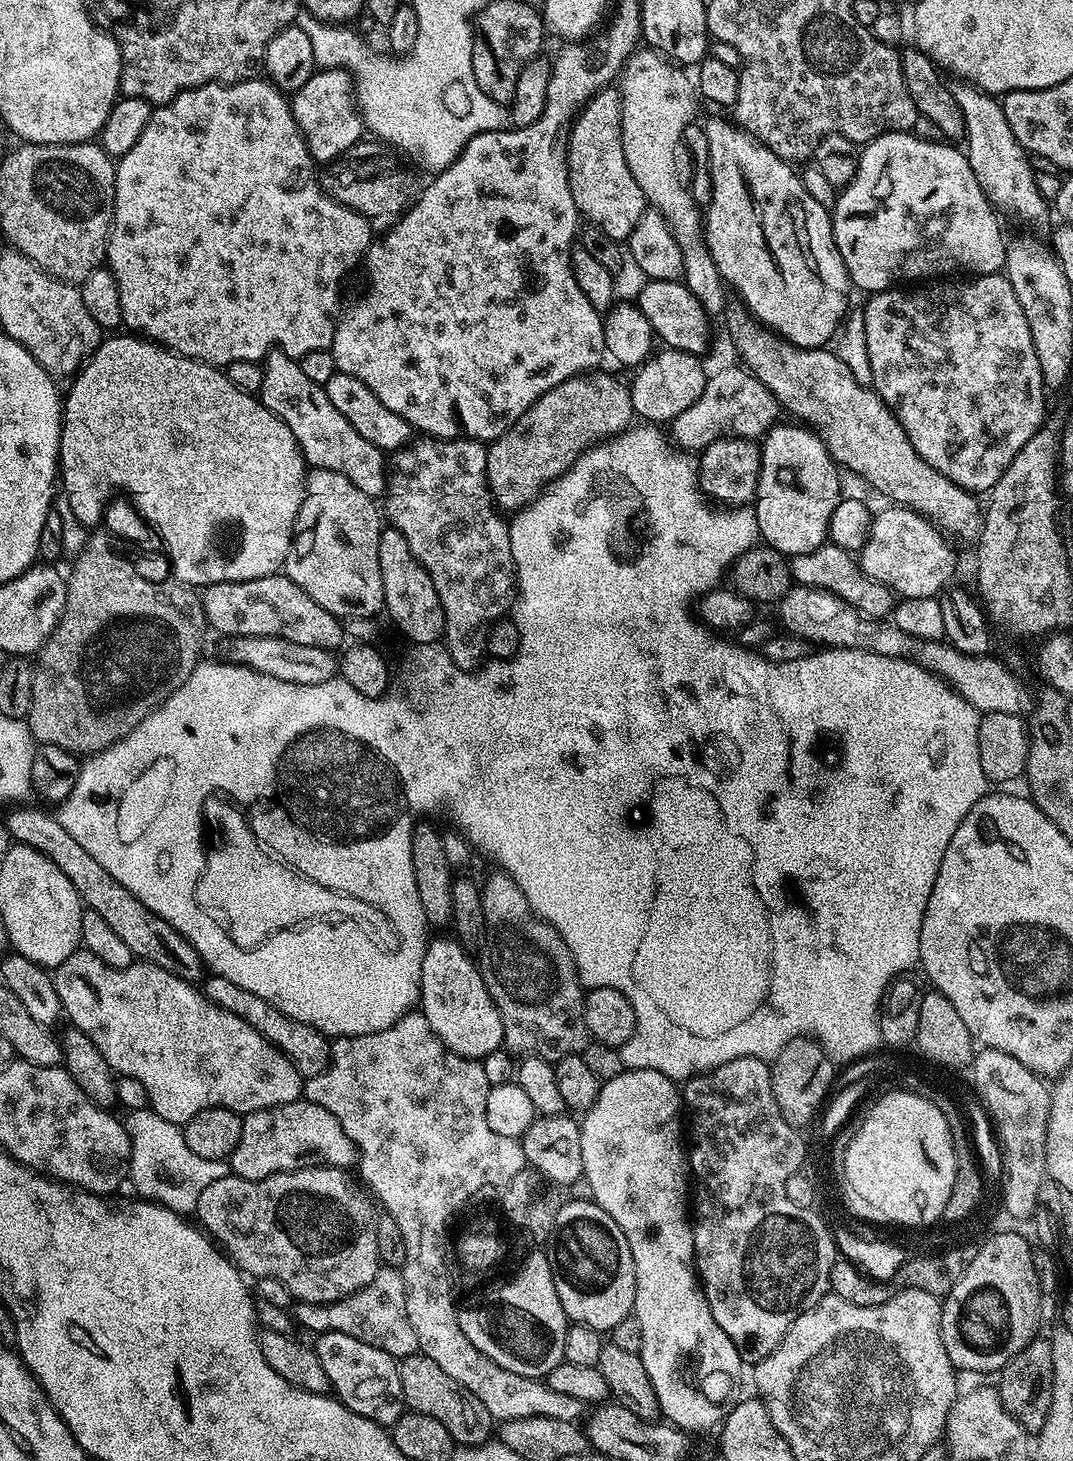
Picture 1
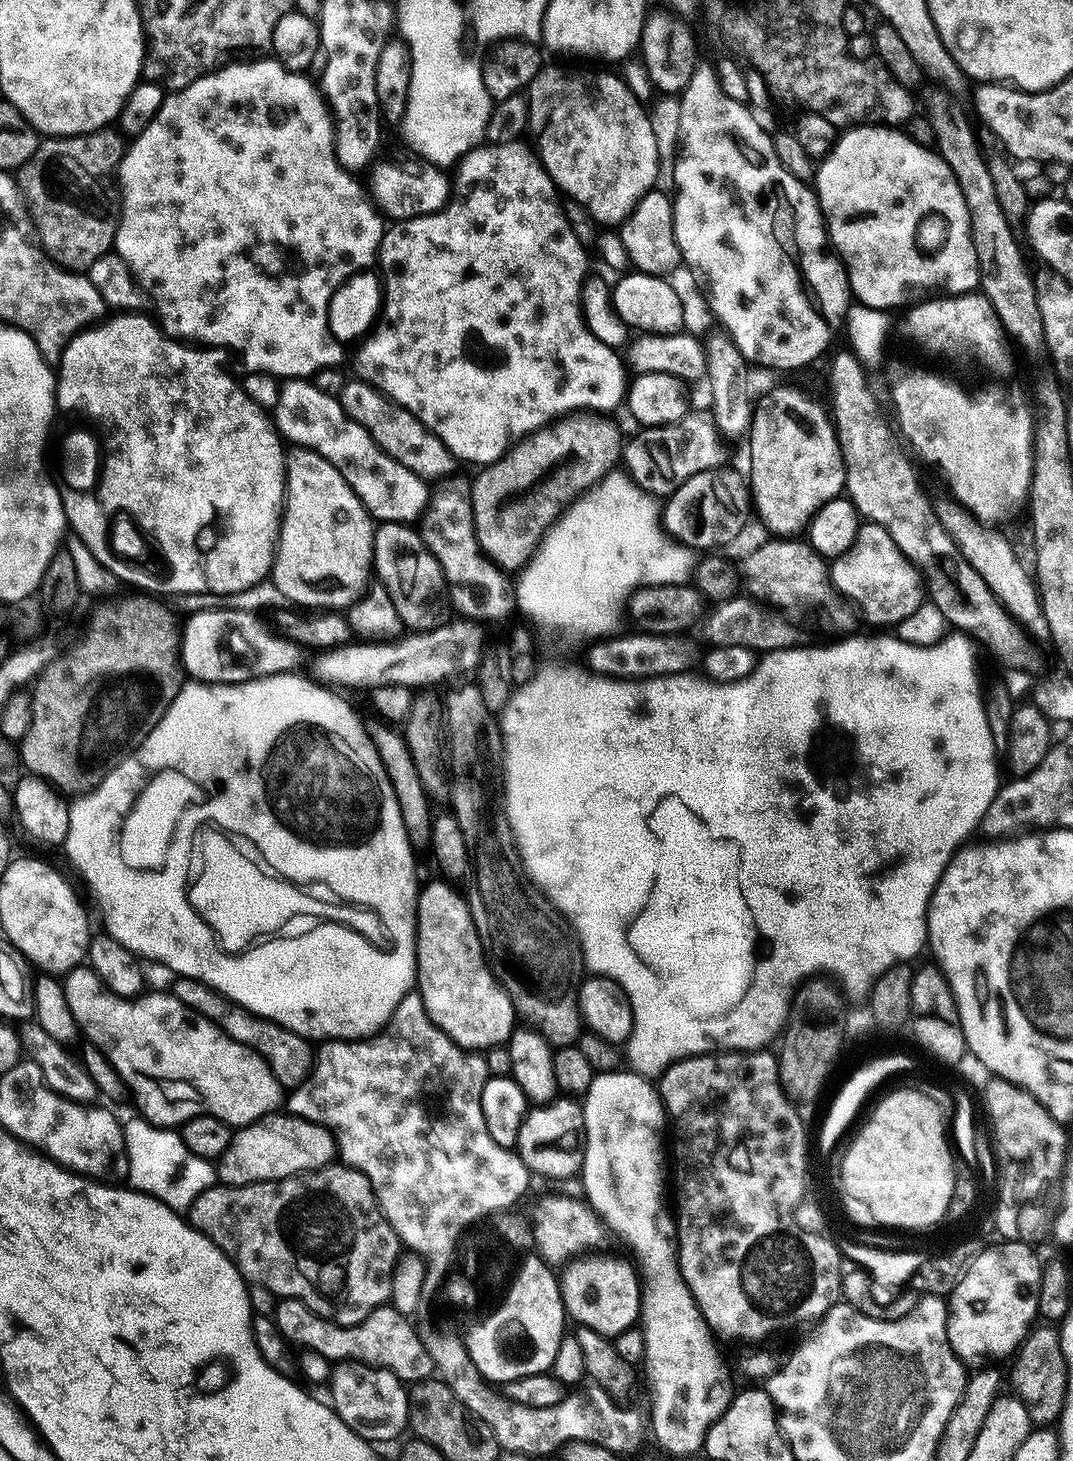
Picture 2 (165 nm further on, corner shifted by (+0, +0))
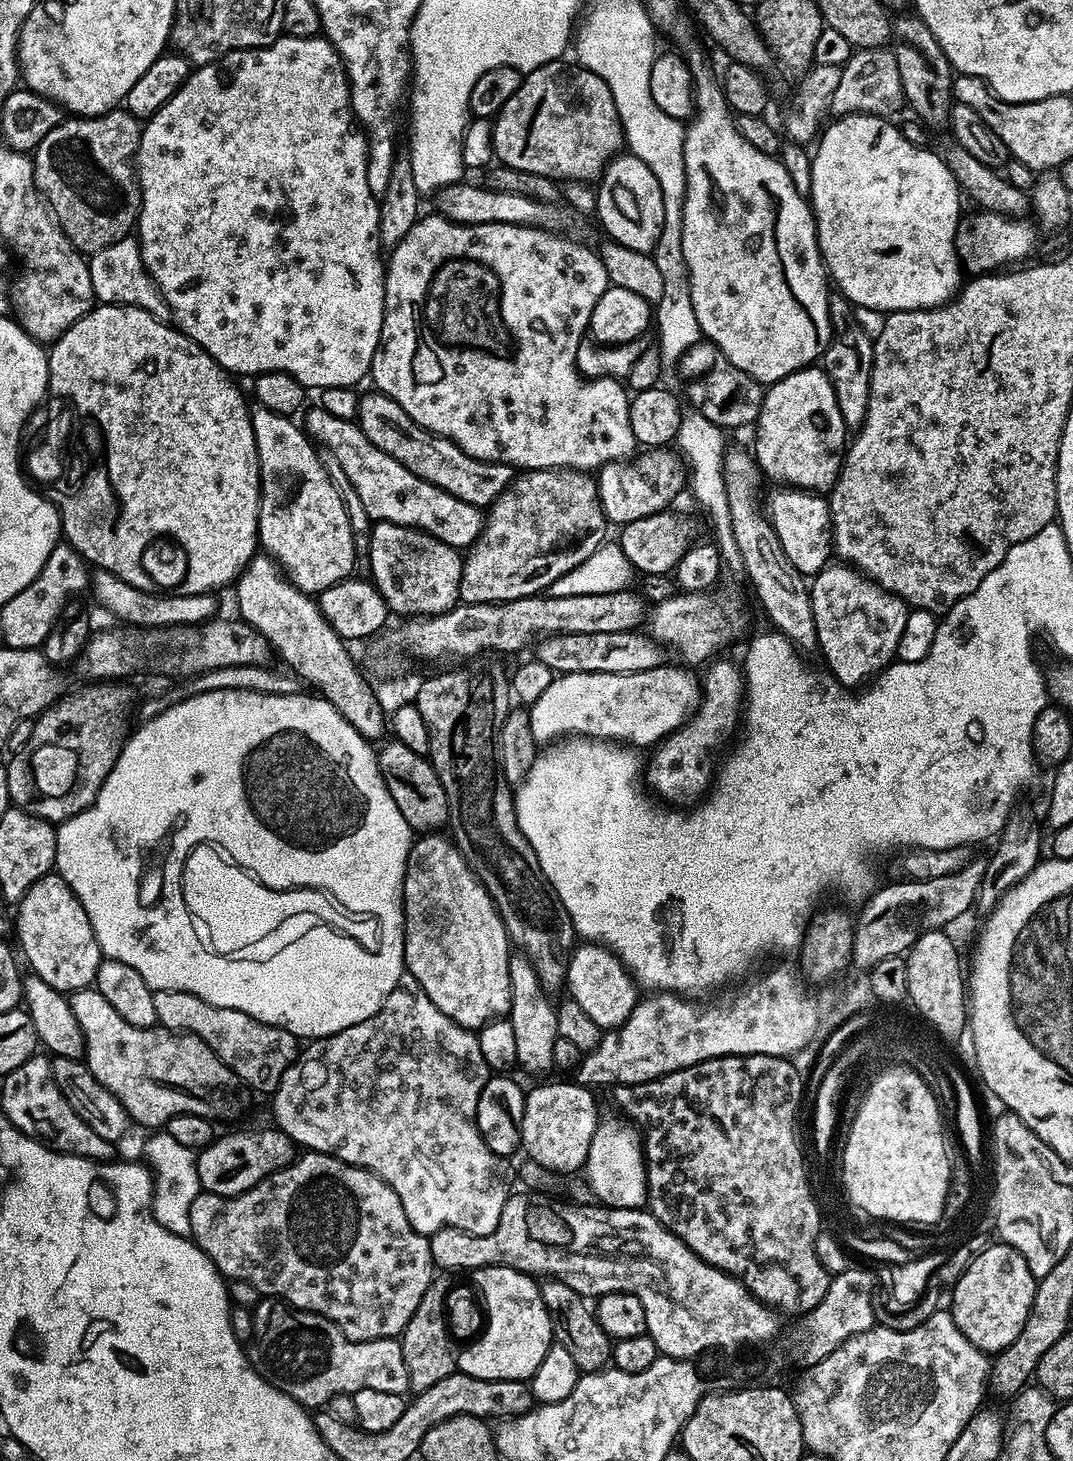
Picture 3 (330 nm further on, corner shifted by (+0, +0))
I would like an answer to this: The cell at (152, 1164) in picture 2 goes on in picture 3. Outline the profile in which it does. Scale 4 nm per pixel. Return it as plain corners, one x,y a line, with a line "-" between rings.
165,1130
157,1131
144,1144
143,1163
152,1173
152,1217
166,1230
179,1236
191,1237
190,1202
202,1191
198,1182
196,1152
182,1146

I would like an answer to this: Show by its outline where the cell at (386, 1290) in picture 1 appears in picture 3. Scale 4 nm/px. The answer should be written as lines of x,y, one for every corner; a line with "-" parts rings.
275,1298
261,1299
252,1312
252,1338
246,1351
252,1367
260,1375
265,1376
278,1390
312,1410
327,1405
328,1399
338,1392
386,1390
386,1394
404,1396
409,1391
406,1358
402,1358
399,1339
351,1340
342,1334
342,1330
338,1330
334,1322

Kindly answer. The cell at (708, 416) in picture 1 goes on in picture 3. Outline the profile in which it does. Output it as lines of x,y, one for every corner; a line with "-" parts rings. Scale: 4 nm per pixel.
667,447
649,448
633,455
627,462
613,462
599,469
600,503
604,508
612,508
617,513
625,512
628,520
665,511
671,505
668,503
686,488
685,461
675,451
668,451
672,450

